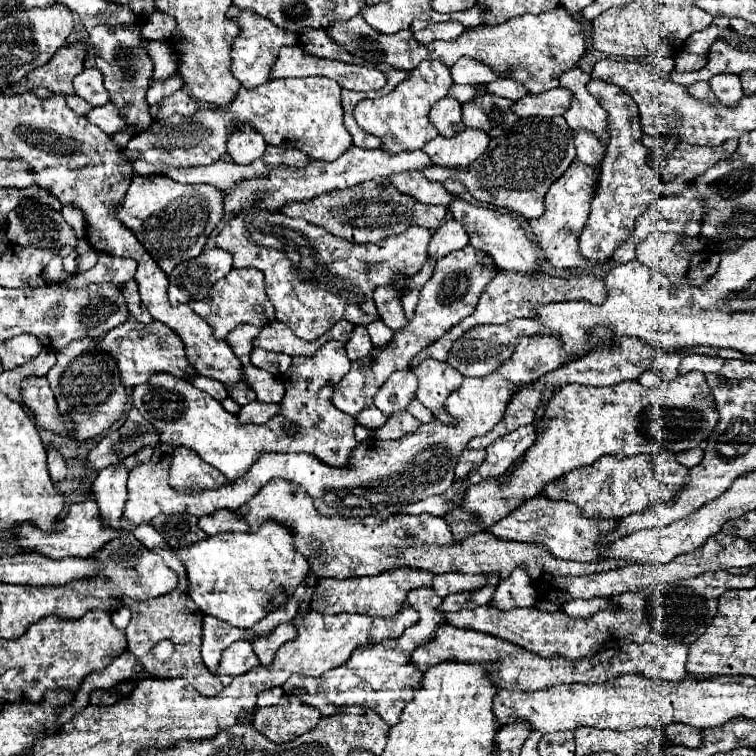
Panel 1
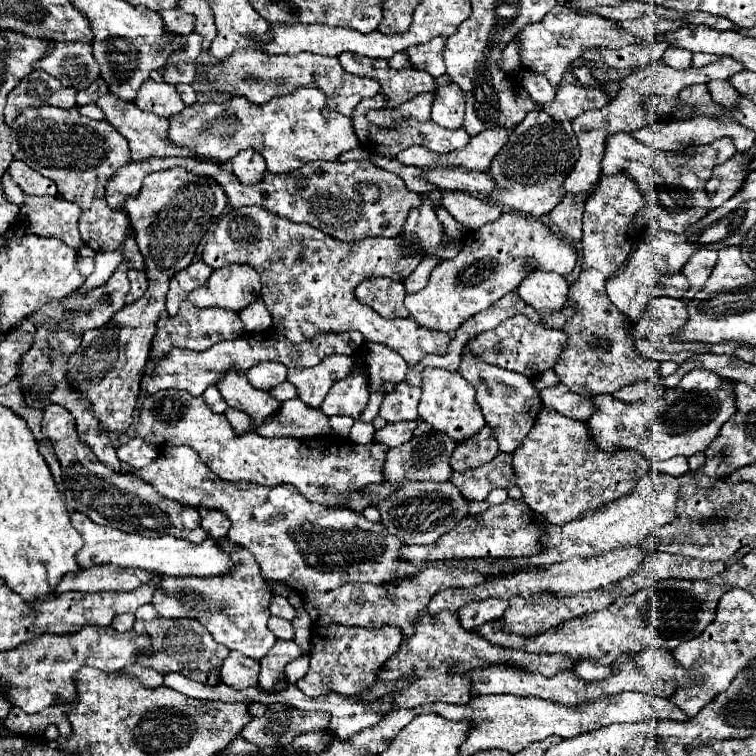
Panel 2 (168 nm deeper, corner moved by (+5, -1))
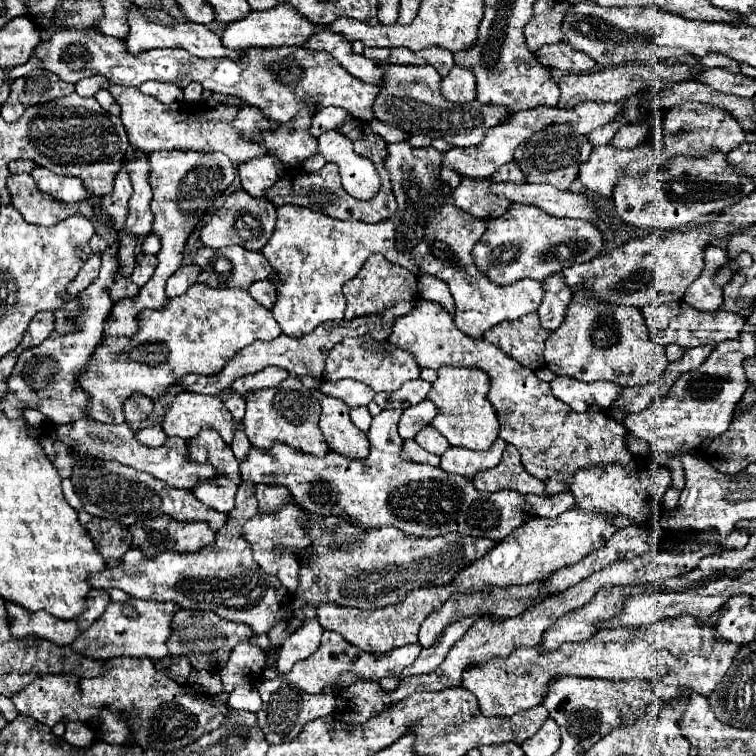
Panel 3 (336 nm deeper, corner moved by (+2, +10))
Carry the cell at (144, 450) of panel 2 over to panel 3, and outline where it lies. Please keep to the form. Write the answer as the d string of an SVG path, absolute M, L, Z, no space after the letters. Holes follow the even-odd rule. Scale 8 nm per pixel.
M161 426L143 428L141 432L137 432L137 436L139 436L139 440L141 440L143 444L147 444L147 446L151 446L151 448L155 448L155 446L163 446L165 440L167 440L167 434L163 432Z

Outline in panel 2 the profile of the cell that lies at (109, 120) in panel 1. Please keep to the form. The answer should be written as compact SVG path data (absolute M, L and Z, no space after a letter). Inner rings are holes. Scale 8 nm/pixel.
M104 95L96 101L96 105L104 111L106 115L106 121L130 143L130 151L132 151L132 159L134 161L140 161L140 159L148 159L148 157L196 157L192 155L190 151L184 151L182 147L176 147L172 143L166 141L166 131L168 131L168 119L164 117L158 117L154 113L146 113L146 111L140 111L134 103L128 103L128 101L122 101L122 99L116 99L114 95Z

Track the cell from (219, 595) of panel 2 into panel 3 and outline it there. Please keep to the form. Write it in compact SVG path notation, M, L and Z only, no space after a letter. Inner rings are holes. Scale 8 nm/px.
M241 482L235 496L235 508L231 510L227 520L227 528L221 528L217 532L217 542L213 546L207 546L197 554L161 552L155 558L145 558L141 556L143 552L135 548L123 556L123 562L119 566L105 568L103 572L91 576L91 586L103 590L119 588L129 596L143 600L171 600L177 602L181 608L215 612L231 622L247 622L255 632L255 640L251 640L251 644L259 644L265 650L267 632L281 620L287 604L291 602L291 596L277 576L267 576L257 566L249 542L241 536L241 526L255 514L255 484Z

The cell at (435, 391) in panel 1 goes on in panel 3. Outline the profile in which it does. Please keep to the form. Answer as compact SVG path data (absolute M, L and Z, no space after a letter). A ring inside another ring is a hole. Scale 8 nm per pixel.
M447 366L437 370L439 378L433 382L433 388L429 392L429 400L435 402L439 414L433 418L431 426L441 432L451 446L463 446L469 450L487 450L499 430L499 422L495 420L495 410L491 404L487 404L487 376L479 372L477 368L459 368L459 366Z

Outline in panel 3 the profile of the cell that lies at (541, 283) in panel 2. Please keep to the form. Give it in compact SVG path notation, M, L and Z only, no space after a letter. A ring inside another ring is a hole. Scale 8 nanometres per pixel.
M561 274L551 276L551 280L545 280L543 288L545 288L545 296L537 314L545 330L557 330L567 316L567 308L571 304L571 290L563 284Z

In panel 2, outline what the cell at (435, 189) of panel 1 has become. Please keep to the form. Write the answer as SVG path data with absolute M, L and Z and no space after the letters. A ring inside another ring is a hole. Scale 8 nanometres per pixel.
M444 191L438 203L470 231L476 231L500 217L500 207L464 191Z

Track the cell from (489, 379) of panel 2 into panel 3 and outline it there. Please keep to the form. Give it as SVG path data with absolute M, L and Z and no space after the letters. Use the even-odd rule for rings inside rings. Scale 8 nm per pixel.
M409 142L389 144L387 156L385 156L385 170L391 174L391 190L395 194L399 208L391 218L377 222L377 224L367 224L367 222L357 222L357 220L335 220L327 214L319 214L319 212L313 212L309 208L301 208L295 204L283 204L277 208L275 232L265 244L263 254L273 268L269 276L273 284L277 286L277 300L273 304L273 316L279 322L283 334L291 338L301 338L323 322L343 320L345 296L341 292L341 286L347 280L355 278L365 258L375 252L383 254L389 262L407 268L415 276L429 274L429 276L443 280L449 286L457 304L457 314L453 320L457 328L461 332L467 332L469 336L483 336L485 330L489 330L491 326L503 320L517 320L519 316L525 316L527 312L535 312L539 308L543 300L543 284L539 280L525 278L507 286L497 286L483 272L477 270L471 250L485 234L487 220L471 216L463 212L459 206L455 206L455 202L451 200L451 188L441 180L441 164L443 164L443 154L435 150L433 146L413 148Z

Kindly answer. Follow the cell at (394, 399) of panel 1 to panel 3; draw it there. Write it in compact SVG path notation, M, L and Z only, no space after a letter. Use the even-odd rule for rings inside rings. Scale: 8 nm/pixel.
M411 380L407 384L403 384L403 388L399 388L397 392L379 392L375 394L375 402L383 408L399 408L405 410L409 406L415 406L419 402L423 402L427 398L427 392L431 390L431 384L425 380Z

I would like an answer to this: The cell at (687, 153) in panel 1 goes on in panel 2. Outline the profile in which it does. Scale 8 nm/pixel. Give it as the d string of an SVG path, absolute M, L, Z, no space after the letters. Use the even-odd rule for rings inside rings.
M612 133L606 137L606 153L602 159L602 173L614 175L616 171L628 171L636 179L640 191L648 199L646 209L636 217L636 225L648 231L672 231L680 233L704 217L708 199L704 195L704 183L710 179L712 169L728 161L736 153L734 141L730 137L716 139L708 145L696 145L682 151L660 151L646 143L636 141L630 133Z

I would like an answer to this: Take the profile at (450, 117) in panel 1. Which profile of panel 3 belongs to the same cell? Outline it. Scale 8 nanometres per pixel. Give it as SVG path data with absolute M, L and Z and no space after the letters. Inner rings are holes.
M455 66L441 82L441 92L451 102L471 102L477 96L475 74L469 68Z

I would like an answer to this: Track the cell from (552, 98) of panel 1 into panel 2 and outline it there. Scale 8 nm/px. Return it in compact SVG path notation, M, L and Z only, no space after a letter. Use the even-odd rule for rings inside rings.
M562 85L554 97L554 101L544 103L542 109L556 121L572 121L576 115L588 109L600 109L608 105L610 99L602 89L580 87L580 85Z

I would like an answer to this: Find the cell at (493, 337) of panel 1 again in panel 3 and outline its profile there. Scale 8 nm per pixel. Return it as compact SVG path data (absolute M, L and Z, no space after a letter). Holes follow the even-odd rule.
M537 312L521 316L515 322L505 320L489 328L483 338L491 344L503 348L507 356L515 358L519 364L531 370L539 370L543 366L543 348L549 332L541 328Z

